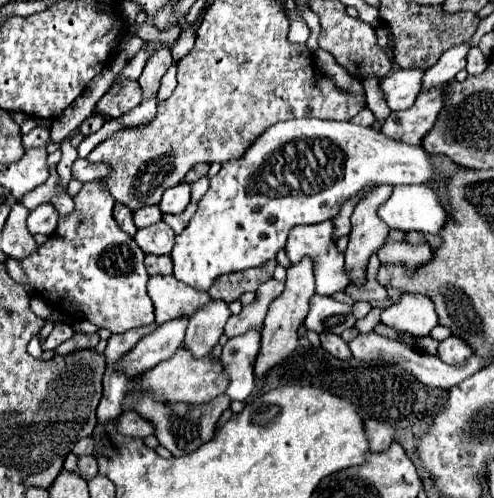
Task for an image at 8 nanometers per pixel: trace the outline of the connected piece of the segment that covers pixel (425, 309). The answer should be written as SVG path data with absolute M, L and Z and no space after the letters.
M402 294L400 302L382 312L382 322L394 330L406 330L416 336L428 336L438 326L432 300L422 294Z

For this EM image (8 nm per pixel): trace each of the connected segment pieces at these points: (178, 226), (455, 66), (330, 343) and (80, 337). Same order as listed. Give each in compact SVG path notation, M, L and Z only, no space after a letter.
M190 202L184 212L180 212L180 214L168 214L168 216L164 216L162 220L164 220L176 234L180 234L180 232L186 228L186 222L190 222L190 218L194 216L194 212L196 212L196 204Z
M470 40L460 44L460 46L452 46L446 54L440 56L440 60L436 62L436 66L432 66L426 74L424 74L424 84L422 88L432 88L438 84L446 84L450 80L454 80L454 76L466 68L466 54L470 50Z
M324 334L324 336L320 336L320 340L322 340L322 348L328 354L332 354L332 356L336 356L340 360L352 358L352 354L348 350L348 344L340 336L336 336L336 334Z
M76 332L68 342L62 342L54 352L56 354L68 354L68 352L82 350L82 348L96 348L98 342L100 342L100 336L98 334L82 334L82 332Z

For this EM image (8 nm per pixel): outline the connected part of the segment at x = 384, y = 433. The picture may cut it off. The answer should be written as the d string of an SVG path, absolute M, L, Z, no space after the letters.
M366 420L364 430L366 430L366 438L372 452L384 452L392 444L392 428L388 424Z

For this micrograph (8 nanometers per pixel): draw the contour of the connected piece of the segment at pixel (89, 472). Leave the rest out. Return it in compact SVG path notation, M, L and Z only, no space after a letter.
M80 456L77 466L82 470L84 480L88 480L88 478L98 474L98 462L96 462L94 456Z

